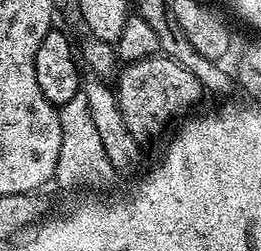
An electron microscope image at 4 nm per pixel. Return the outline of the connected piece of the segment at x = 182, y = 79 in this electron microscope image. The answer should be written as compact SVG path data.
M164 53L124 64L120 69L121 76L115 82L117 101L127 129L137 141L155 138L180 113L181 107L193 107L203 96L202 85L195 73L183 69L179 61Z

